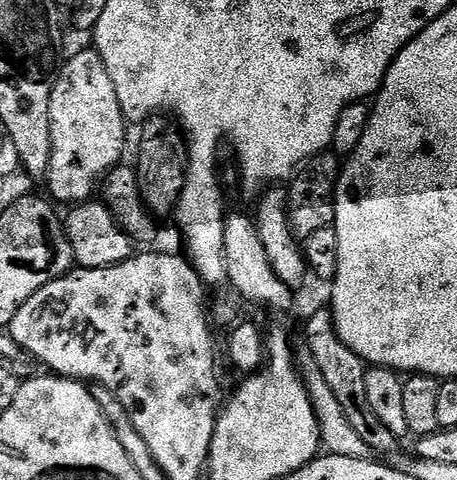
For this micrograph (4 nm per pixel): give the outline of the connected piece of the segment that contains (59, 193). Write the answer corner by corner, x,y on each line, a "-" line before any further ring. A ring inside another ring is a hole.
94,48
83,49
68,61
66,58
59,66
49,99
51,158
45,178
46,192
56,202
64,201
67,207
92,200
91,192
94,189
96,192
103,178
124,160
127,128
113,79
109,79
109,71

